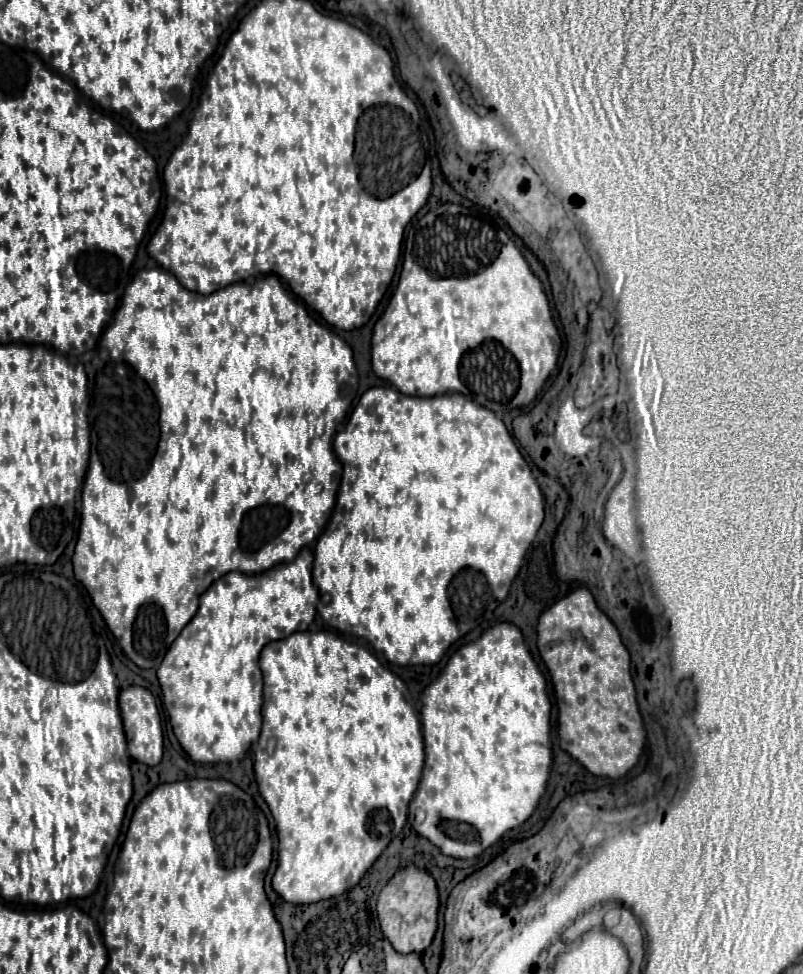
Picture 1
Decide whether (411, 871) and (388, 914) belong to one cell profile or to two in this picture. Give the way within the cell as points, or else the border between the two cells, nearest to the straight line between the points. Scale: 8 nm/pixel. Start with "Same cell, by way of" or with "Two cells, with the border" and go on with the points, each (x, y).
Same cell, by way of (409, 903), (387, 908)

